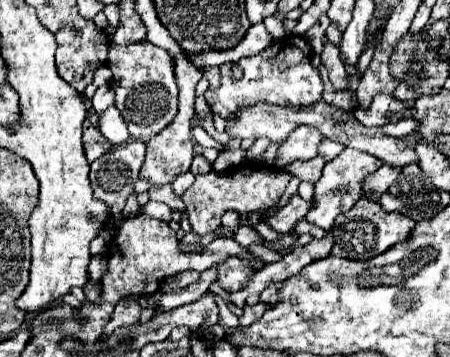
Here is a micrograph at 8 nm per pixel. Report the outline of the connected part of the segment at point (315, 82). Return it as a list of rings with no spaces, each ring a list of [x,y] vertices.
[[[285,35],[281,39],[275,39],[267,49],[263,49],[263,53],[255,57],[243,57],[237,65],[243,69],[241,79],[233,79],[233,65],[225,63],[221,65],[221,87],[209,89],[205,93],[207,105],[211,107],[213,115],[221,115],[225,121],[235,121],[237,113],[243,107],[255,105],[259,101],[297,107],[309,107],[321,101],[323,81],[319,71],[311,65],[311,45],[305,37]]]

